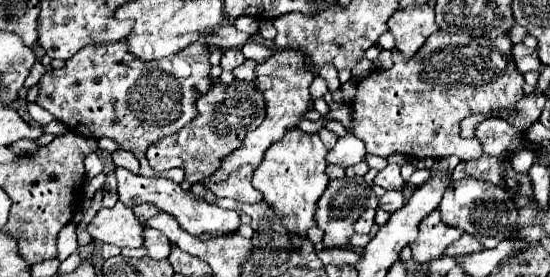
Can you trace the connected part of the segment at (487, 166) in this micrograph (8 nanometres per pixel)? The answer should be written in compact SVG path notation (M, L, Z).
M481 156L481 158L475 158L475 160L467 160L467 162L459 162L457 168L453 170L453 180L461 180L461 178L477 178L477 180L485 180L485 182L491 182L495 186L501 186L505 184L503 182L503 176L501 172L505 168L511 168L511 162L509 160L501 160L501 158L489 158L489 156Z

